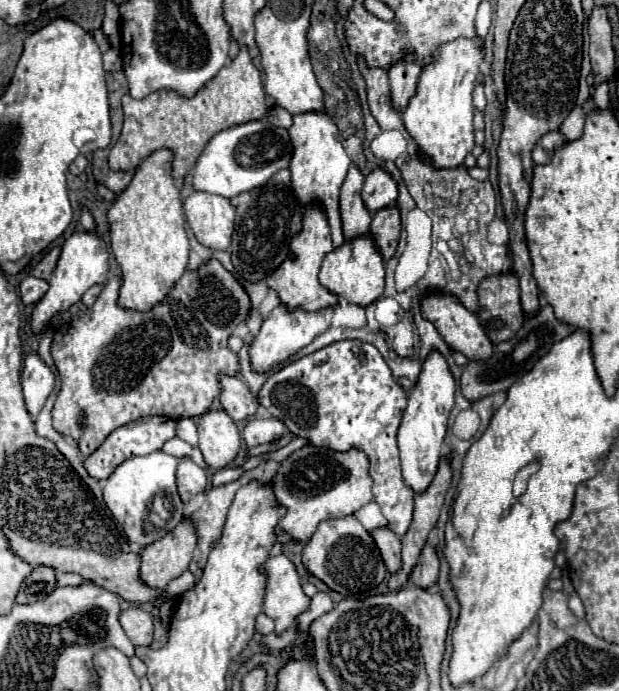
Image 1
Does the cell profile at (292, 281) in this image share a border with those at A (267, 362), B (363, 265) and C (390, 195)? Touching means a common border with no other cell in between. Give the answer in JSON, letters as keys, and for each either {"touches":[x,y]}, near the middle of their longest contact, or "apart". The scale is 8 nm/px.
{"A":{"touches":[303,308]},"B":{"touches":[319,272]},"C":"apart"}

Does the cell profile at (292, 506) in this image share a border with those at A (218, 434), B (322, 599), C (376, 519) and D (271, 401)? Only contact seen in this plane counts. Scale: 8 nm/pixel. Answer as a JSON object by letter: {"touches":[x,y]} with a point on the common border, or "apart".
{"A":"apart","B":"apart","C":{"touches":[363,506]},"D":{"touches":[347,450]}}

